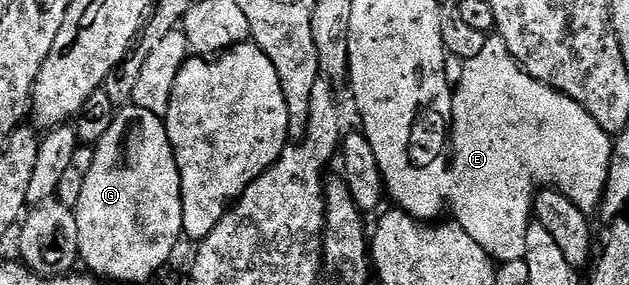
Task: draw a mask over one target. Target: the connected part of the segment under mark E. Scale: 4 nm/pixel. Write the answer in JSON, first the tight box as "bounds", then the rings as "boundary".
{"bounds":[447,36,613,262],"boundary":[[[490,36],[483,51],[475,59],[464,62],[460,68],[462,68],[461,78],[458,81],[456,78],[453,94],[451,176],[447,181],[447,205],[450,210],[453,208],[452,220],[459,227],[463,227],[463,231],[467,231],[467,235],[471,235],[471,239],[475,239],[475,243],[479,243],[479,247],[483,247],[483,251],[487,251],[487,255],[493,258],[494,262],[519,261],[529,250],[527,231],[530,221],[535,217],[535,202],[540,190],[555,189],[558,193],[567,195],[567,199],[571,199],[571,203],[575,203],[575,207],[585,210],[586,214],[593,215],[600,210],[609,178],[609,164],[613,159],[613,141],[610,134],[605,133],[603,127],[599,127],[599,123],[595,123],[595,119],[591,119],[591,115],[587,115],[587,111],[583,111],[583,107],[579,107],[579,103],[575,103],[575,99],[571,99],[559,91],[539,83],[539,79],[527,75],[527,71],[513,58],[511,51],[507,51],[507,43],[503,43],[501,37]]]}

